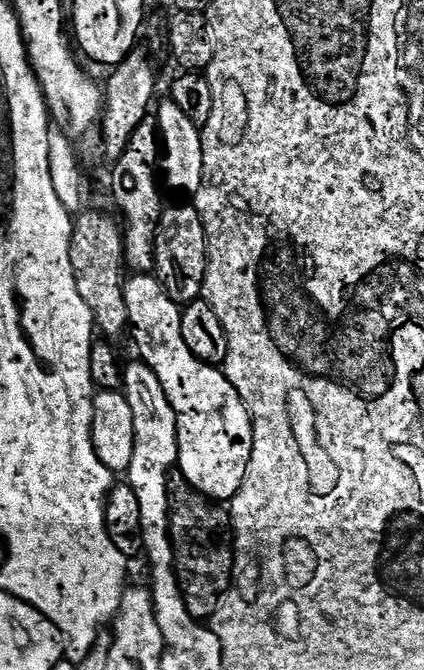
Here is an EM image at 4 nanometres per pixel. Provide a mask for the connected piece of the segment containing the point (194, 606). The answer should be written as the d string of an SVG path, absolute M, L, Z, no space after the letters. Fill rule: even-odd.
M169 475L170 511L172 514L172 545L176 551L176 577L184 591L190 614L210 618L218 610L218 602L232 584L232 518L219 503L191 488L186 478Z

